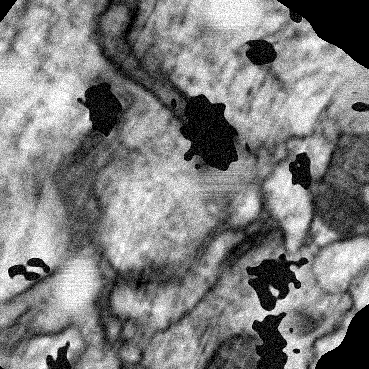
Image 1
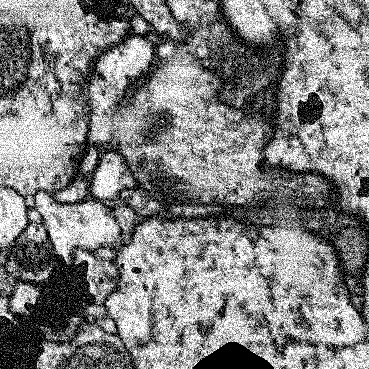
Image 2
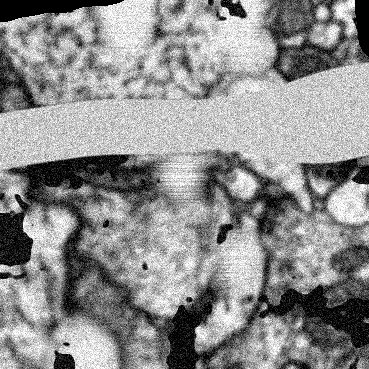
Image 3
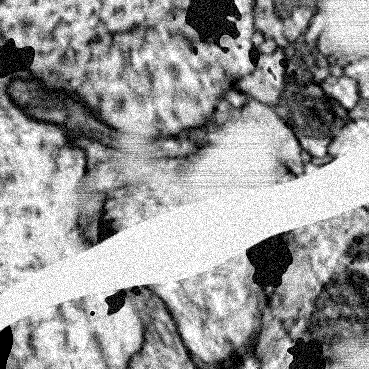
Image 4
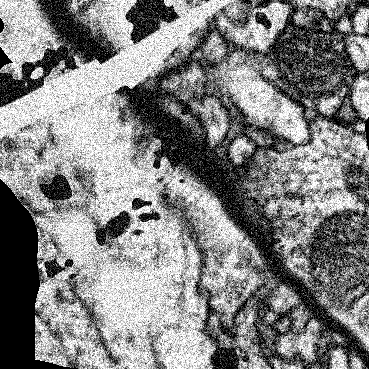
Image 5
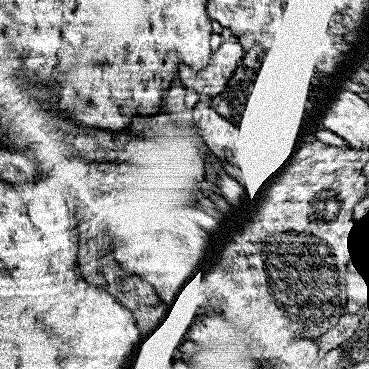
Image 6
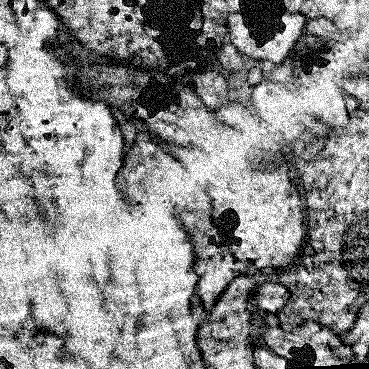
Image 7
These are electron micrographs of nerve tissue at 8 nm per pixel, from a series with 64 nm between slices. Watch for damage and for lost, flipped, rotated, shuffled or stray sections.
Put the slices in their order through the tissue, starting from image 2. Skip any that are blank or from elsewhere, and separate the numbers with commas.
2, 3, 1, 4, 6, 5, 7

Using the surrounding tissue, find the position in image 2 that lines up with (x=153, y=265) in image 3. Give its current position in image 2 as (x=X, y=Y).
(x=190, y=124)

